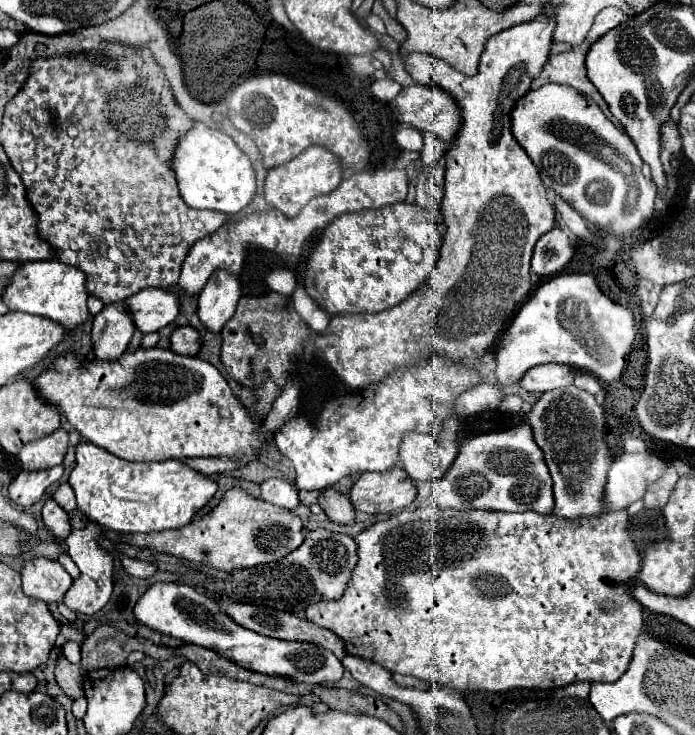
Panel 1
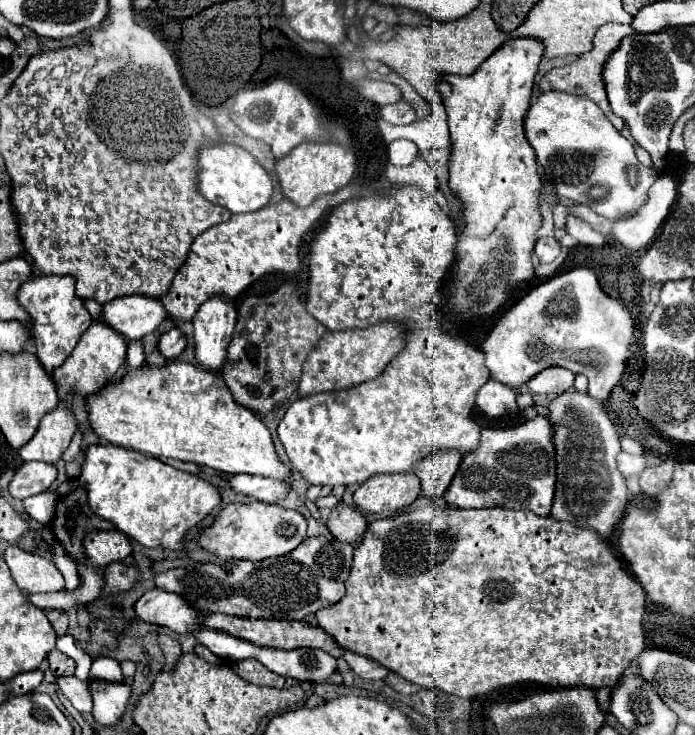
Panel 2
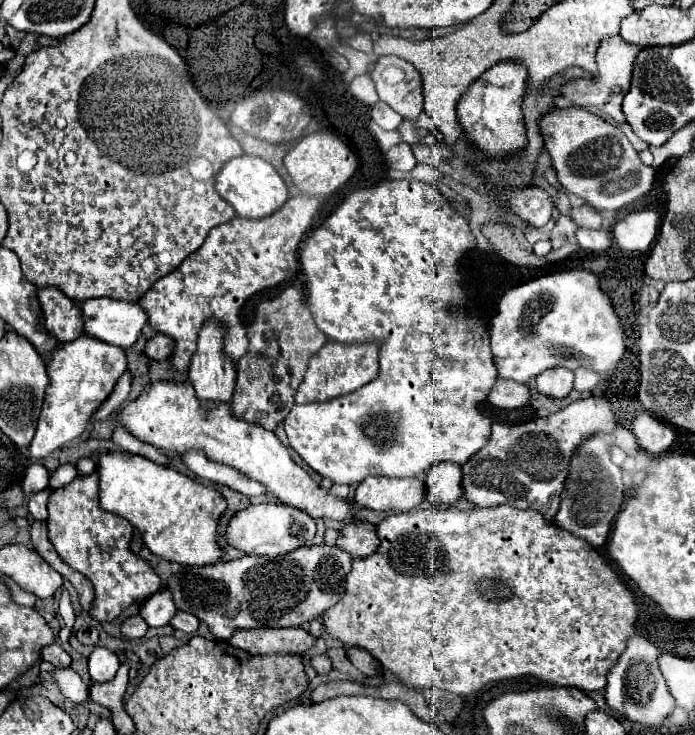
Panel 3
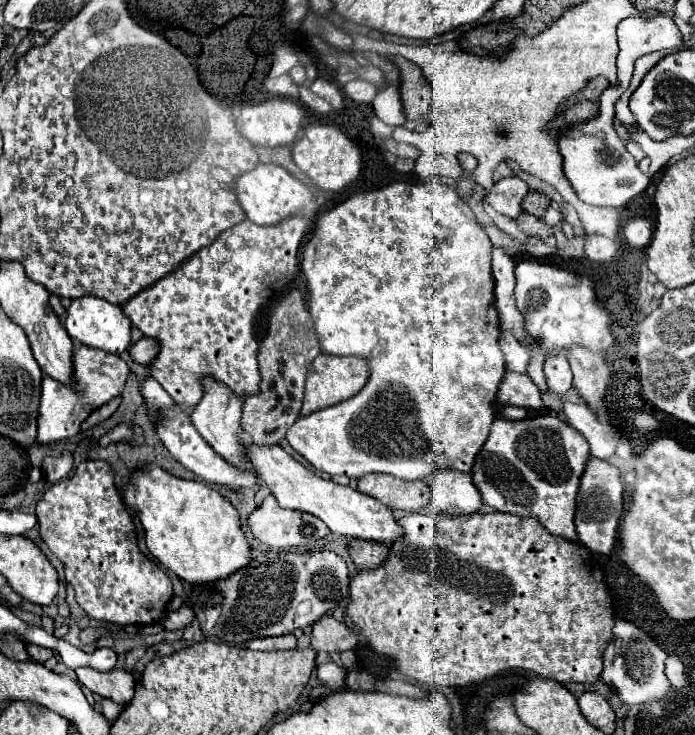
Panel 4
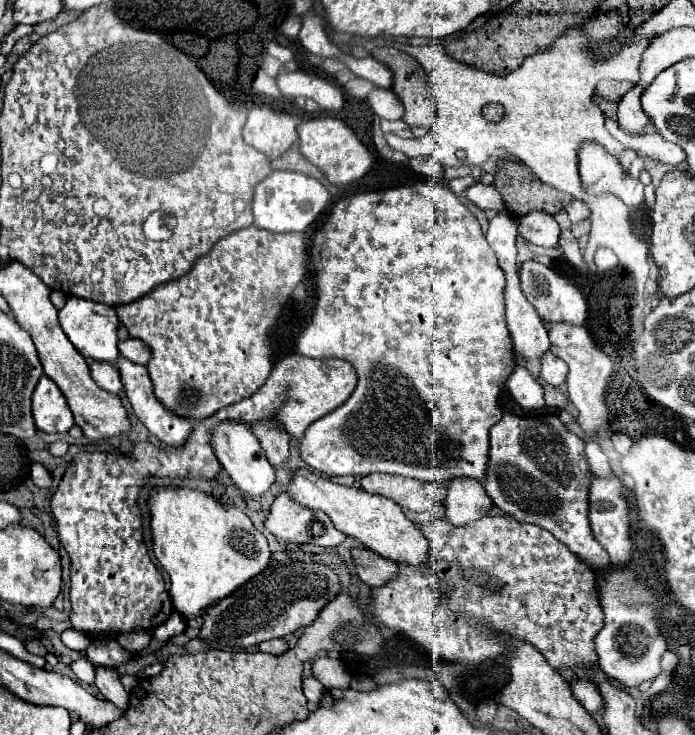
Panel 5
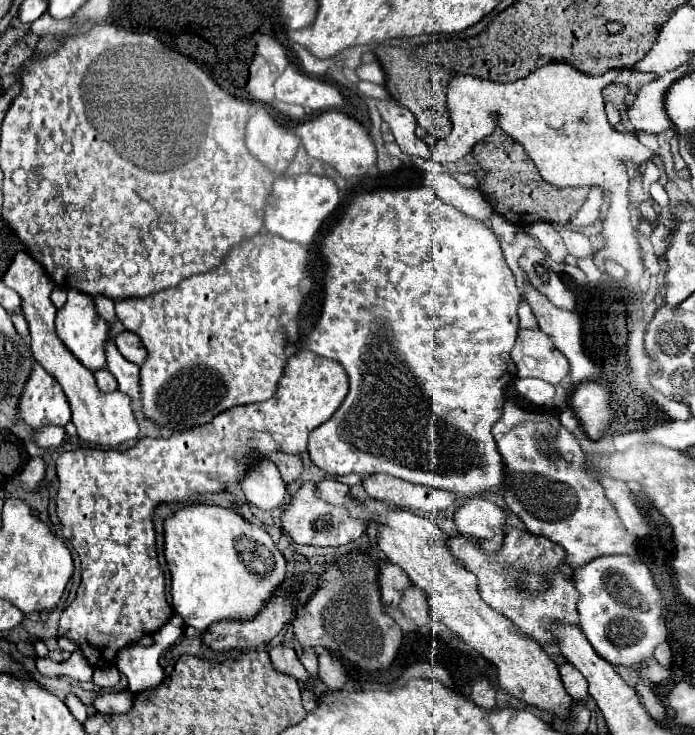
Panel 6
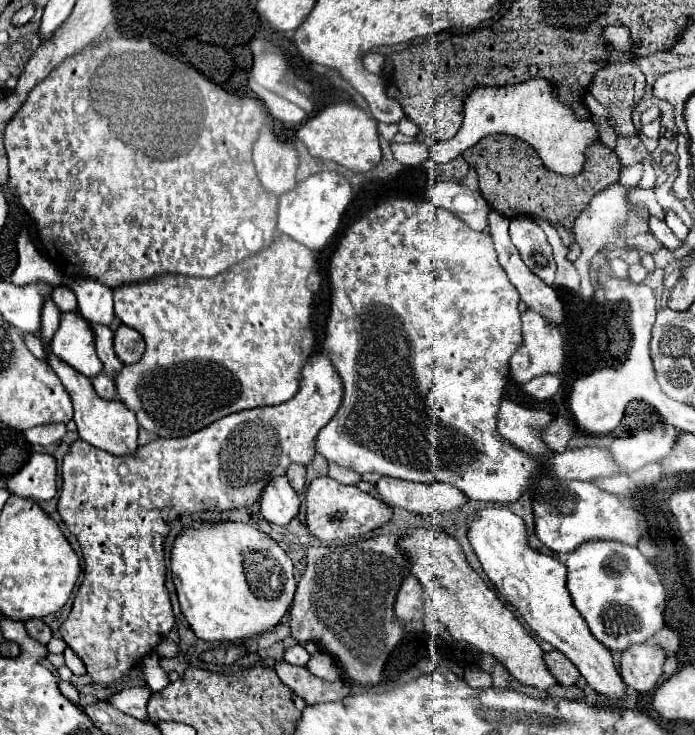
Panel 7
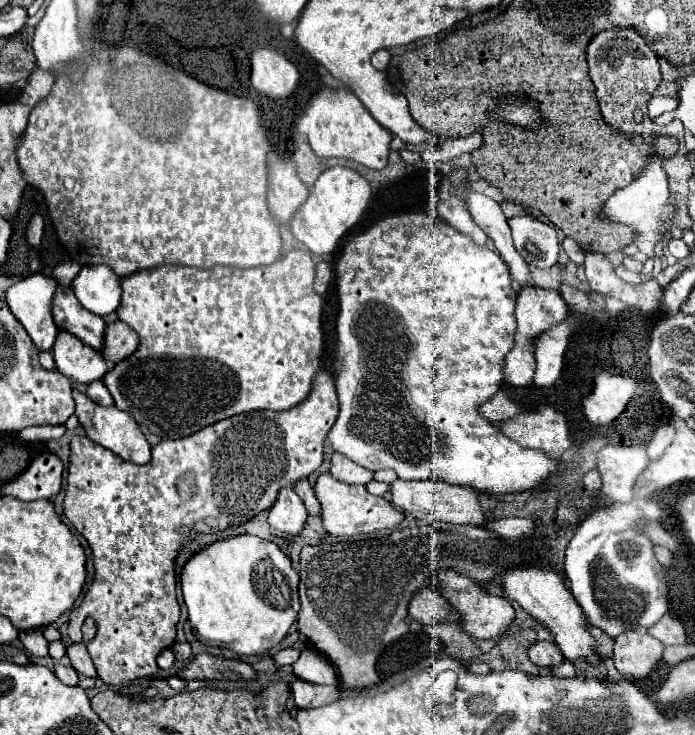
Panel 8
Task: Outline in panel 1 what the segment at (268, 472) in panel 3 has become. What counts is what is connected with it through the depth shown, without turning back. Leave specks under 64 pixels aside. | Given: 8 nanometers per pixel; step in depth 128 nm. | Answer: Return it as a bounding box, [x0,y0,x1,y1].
[34,348,270,462]

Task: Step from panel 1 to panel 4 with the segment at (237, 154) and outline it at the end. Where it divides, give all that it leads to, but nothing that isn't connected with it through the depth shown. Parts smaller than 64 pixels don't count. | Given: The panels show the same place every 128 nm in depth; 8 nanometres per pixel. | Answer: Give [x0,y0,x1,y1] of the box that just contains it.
[236,164,318,226]

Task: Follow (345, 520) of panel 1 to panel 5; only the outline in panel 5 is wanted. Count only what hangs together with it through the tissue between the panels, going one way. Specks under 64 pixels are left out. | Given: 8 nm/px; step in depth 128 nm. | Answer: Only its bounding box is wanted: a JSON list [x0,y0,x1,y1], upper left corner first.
[352,548,398,588]

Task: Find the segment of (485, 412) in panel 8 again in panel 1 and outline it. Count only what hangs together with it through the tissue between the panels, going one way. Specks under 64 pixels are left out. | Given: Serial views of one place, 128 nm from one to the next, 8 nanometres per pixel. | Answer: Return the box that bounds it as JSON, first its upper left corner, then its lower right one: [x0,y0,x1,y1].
[430,422,554,514]

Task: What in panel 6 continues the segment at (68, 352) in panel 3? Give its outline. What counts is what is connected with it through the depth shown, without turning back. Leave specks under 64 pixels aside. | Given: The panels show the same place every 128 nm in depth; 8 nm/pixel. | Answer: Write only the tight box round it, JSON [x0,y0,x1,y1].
[18,362,118,428]

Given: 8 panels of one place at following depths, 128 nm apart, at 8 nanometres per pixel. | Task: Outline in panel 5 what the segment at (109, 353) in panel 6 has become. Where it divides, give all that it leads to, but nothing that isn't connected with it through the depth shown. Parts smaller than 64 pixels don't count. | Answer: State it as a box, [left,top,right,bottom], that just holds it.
[116,358,194,446]

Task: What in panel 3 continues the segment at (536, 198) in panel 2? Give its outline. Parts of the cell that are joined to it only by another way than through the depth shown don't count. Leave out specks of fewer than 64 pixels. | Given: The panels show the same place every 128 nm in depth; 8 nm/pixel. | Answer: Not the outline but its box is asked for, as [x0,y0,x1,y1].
[458,62,528,158]

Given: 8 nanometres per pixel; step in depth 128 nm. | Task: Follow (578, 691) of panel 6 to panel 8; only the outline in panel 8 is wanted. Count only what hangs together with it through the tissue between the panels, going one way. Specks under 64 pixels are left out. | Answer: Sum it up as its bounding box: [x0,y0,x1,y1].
[528,640,564,666]

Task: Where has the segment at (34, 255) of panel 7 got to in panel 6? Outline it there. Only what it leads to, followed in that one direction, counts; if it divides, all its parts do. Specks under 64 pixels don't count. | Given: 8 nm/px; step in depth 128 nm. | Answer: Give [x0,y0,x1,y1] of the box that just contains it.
[4,252,138,446]

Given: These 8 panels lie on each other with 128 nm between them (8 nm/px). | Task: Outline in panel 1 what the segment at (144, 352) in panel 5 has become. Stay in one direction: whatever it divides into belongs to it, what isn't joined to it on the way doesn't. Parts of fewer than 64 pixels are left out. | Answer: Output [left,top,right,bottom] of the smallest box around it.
[170,326,198,354]

